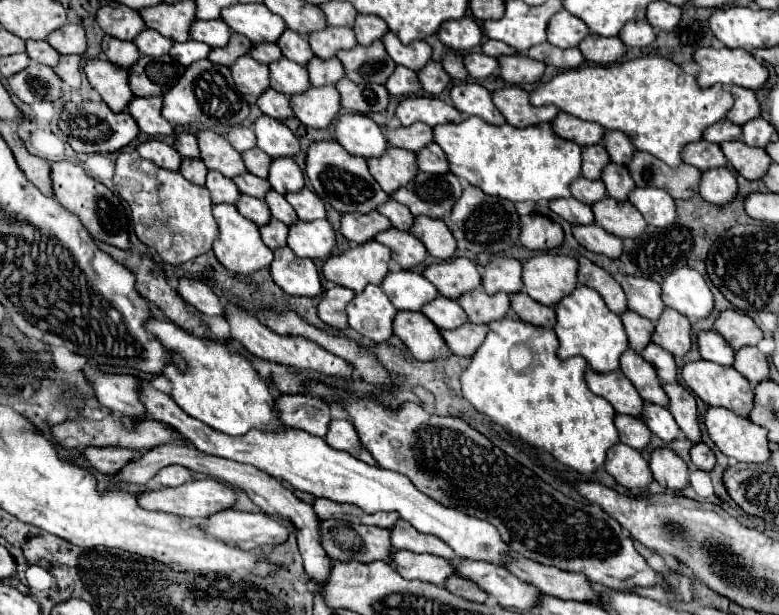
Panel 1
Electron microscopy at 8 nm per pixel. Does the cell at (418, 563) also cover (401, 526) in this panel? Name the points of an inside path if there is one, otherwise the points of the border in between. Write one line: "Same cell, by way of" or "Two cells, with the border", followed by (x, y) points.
Two cells, with the border (394, 550), (410, 550), (411, 552), (416, 553), (434, 554), (435, 556), (446, 558), (447, 560), (458, 560)

